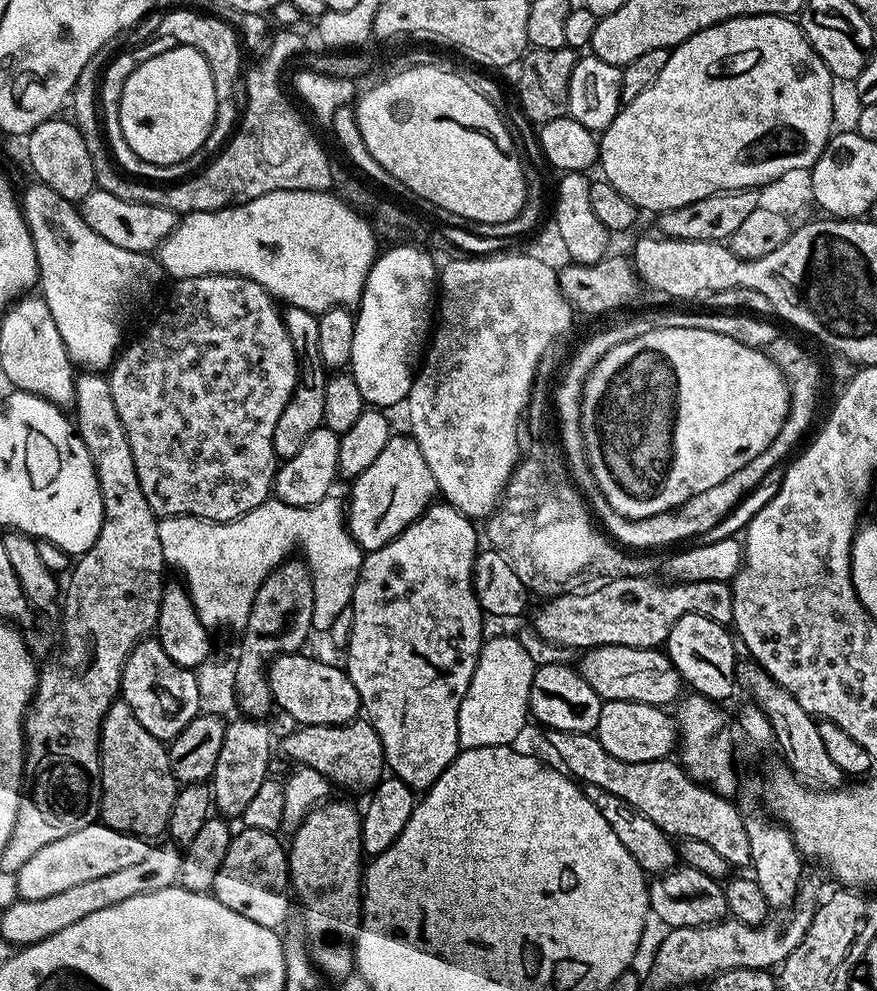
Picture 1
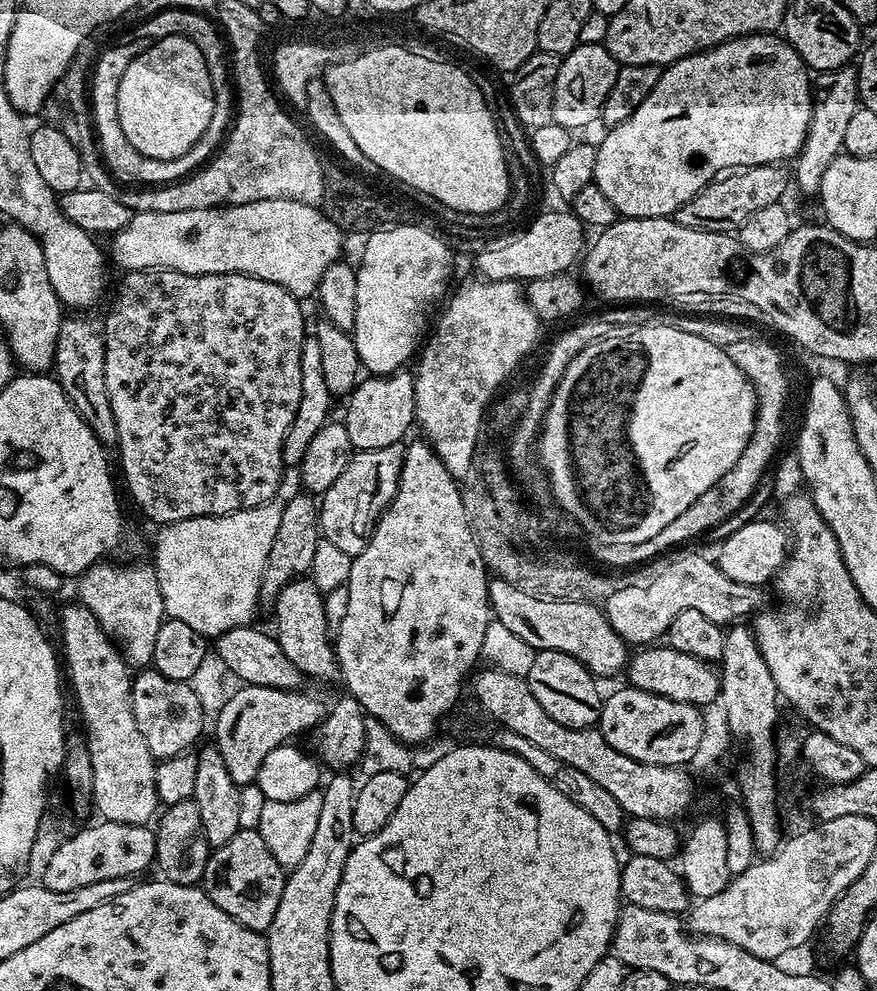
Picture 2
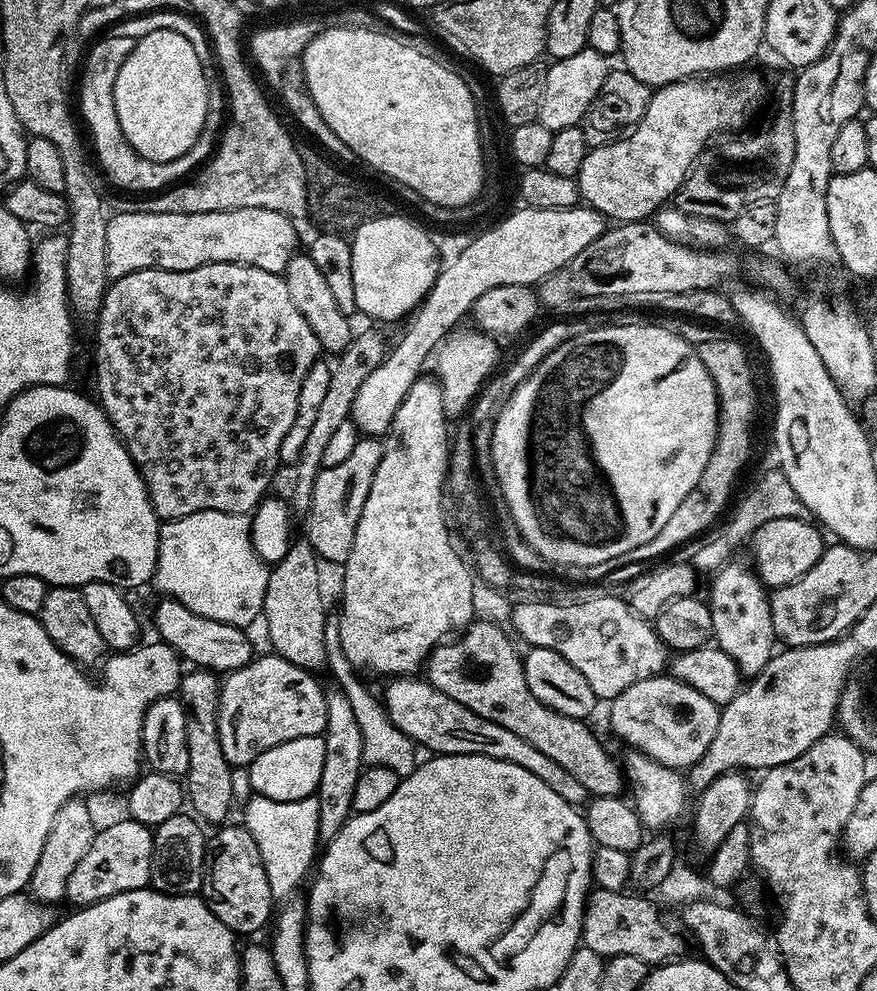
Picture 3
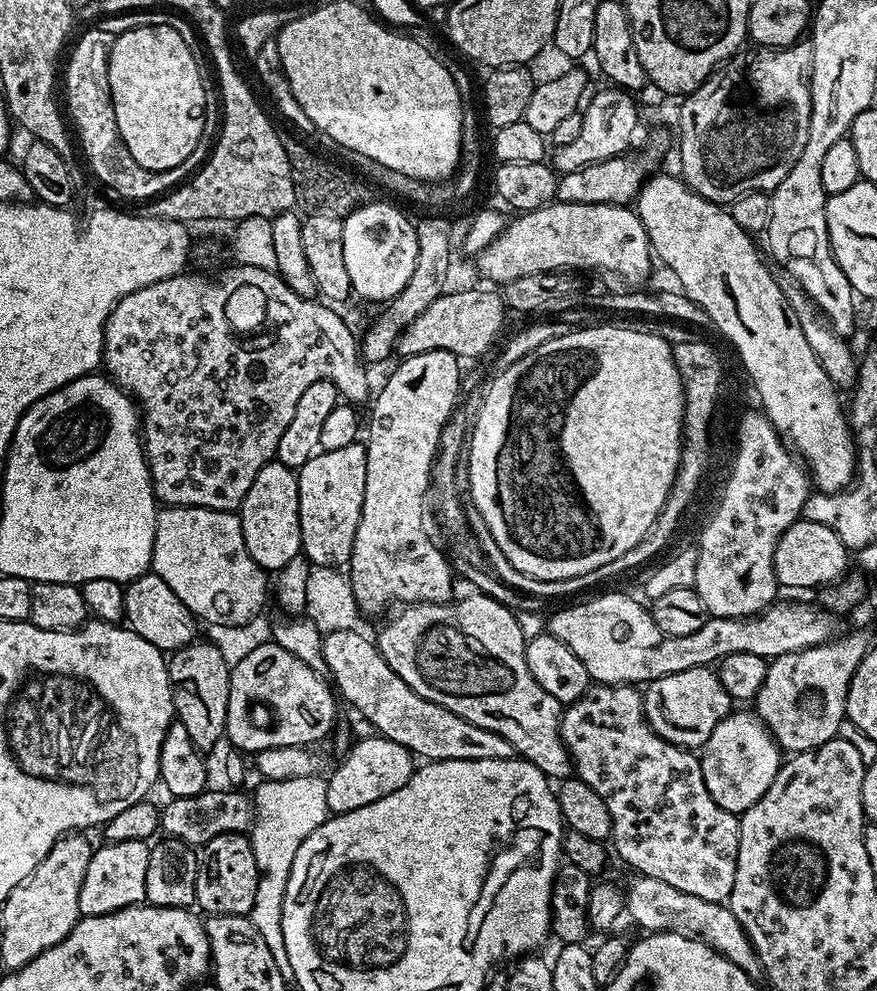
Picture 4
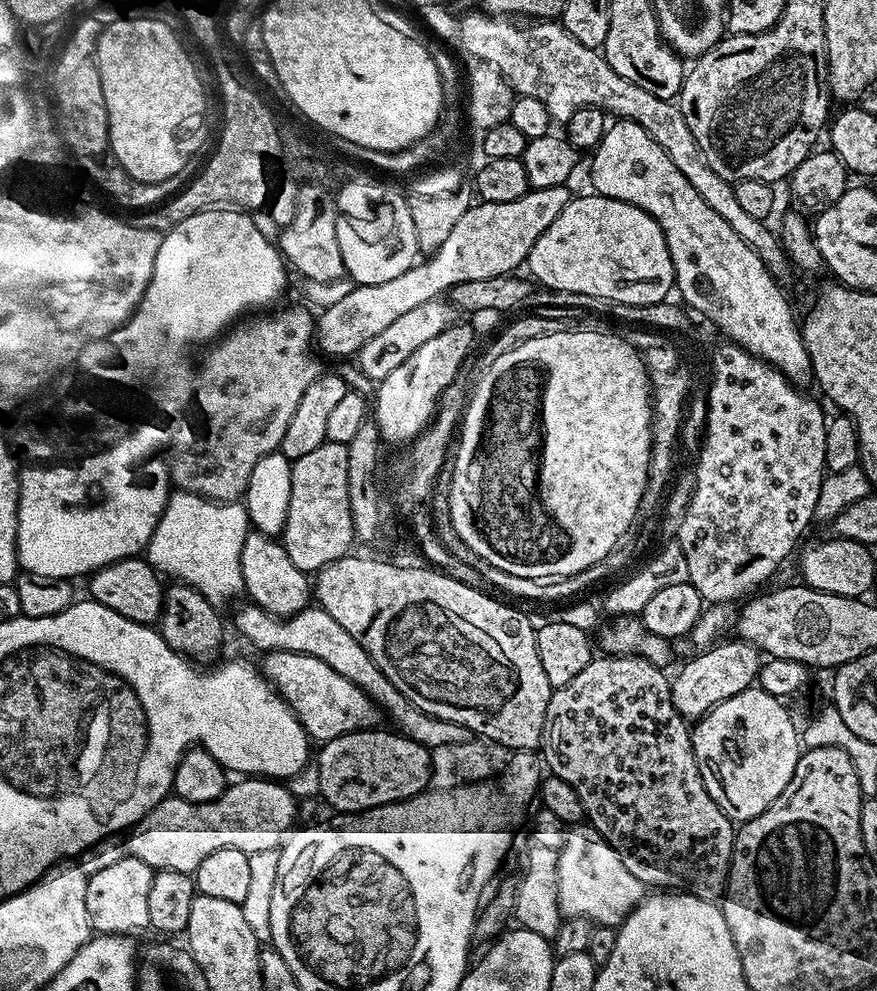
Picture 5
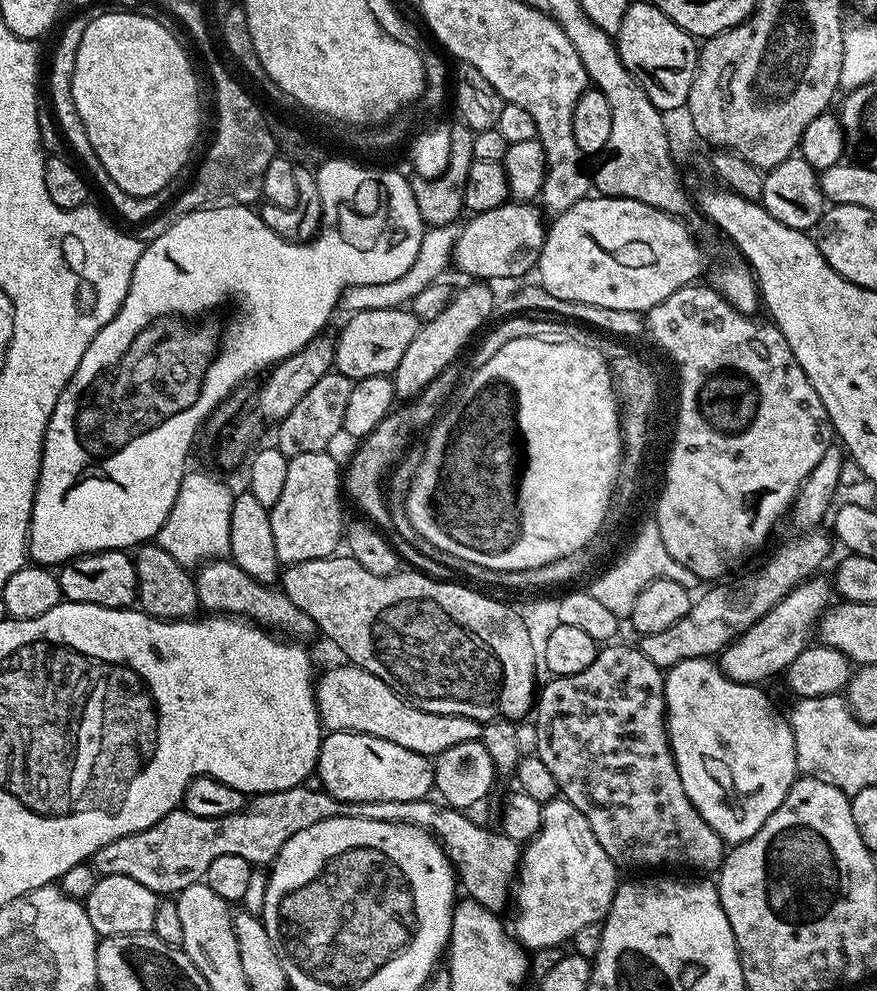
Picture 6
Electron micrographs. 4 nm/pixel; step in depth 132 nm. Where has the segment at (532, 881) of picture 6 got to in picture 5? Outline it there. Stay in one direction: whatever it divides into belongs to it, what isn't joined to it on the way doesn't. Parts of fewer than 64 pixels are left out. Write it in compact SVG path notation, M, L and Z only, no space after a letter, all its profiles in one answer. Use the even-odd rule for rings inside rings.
M572 826L567 829L564 845L558 849L556 877L561 917L586 918L596 926L618 926L646 896L643 882L626 870L622 858L614 854L611 846L591 826Z

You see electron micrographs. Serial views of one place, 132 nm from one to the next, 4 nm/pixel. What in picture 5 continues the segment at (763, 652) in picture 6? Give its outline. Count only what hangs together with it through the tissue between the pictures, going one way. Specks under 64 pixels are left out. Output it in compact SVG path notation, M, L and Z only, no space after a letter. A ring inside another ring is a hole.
M739 638L721 639L707 650L695 653L693 660L688 660L680 668L680 673L671 677L672 701L678 714L689 722L695 722L705 716L716 704L742 694L747 688L757 683L762 663L761 653L752 644Z

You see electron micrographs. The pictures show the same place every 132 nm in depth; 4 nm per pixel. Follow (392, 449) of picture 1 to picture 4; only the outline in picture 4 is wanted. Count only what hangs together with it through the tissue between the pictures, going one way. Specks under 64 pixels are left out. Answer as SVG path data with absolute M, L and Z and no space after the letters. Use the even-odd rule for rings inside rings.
M357 442L350 446L342 446L338 450L317 452L310 462L298 469L298 518L301 520L302 555L309 564L317 568L343 569L352 559L354 538L358 534L358 522L364 505L366 494L366 447Z

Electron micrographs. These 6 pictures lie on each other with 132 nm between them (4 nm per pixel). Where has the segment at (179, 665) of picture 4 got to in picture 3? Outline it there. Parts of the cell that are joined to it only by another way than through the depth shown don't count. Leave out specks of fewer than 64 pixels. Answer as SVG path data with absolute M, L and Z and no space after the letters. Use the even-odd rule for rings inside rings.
M188 670L179 677L178 699L186 714L186 751L190 754L190 766L186 777L186 800L191 811L205 825L225 823L228 811L234 808L231 772L233 765L226 762L222 754L222 742L218 734L220 713L220 684L217 673L211 670ZM188 783L188 784L187 784ZM224 820L224 821L223 821ZM208 823L208 824L207 824Z

